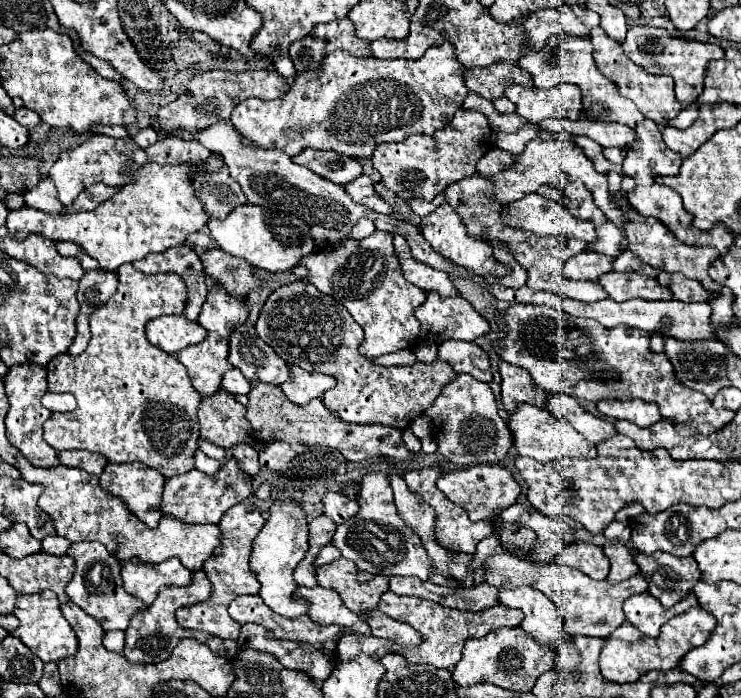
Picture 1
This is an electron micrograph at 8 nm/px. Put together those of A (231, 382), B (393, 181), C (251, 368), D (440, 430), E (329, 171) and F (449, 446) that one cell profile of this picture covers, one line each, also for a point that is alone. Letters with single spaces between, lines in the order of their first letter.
A
B
C
D F
E

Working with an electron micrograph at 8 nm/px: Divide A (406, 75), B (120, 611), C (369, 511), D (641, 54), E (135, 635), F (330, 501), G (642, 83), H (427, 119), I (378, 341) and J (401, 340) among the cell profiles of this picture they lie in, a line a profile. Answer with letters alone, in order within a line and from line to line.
A H
B
C
D
E
F
G
I J

